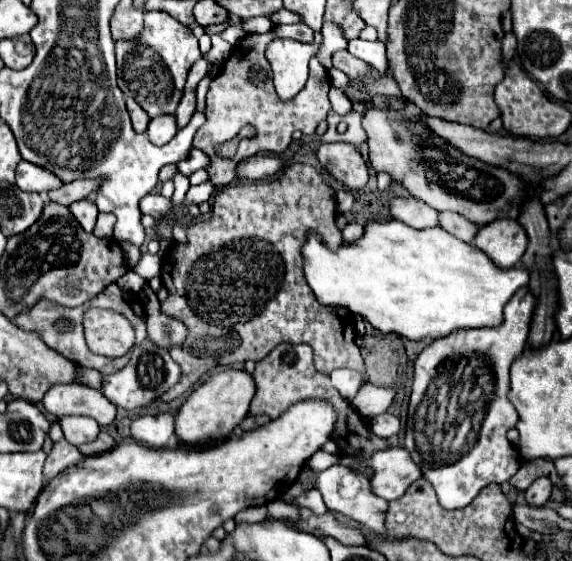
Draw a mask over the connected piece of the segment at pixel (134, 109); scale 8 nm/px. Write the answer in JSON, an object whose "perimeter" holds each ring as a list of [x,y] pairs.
{"perimeter":[[[128,98],[128,102],[126,102],[126,106],[128,106],[130,118],[132,118],[132,126],[134,126],[134,130],[136,130],[136,132],[144,132],[144,130],[148,128],[148,122],[150,122],[148,114],[146,114],[134,100],[130,100],[130,98]]]}

